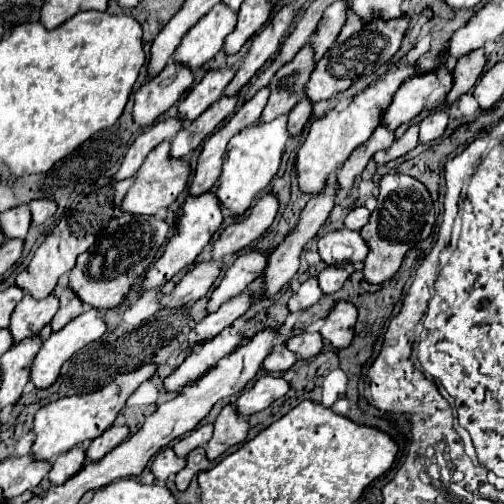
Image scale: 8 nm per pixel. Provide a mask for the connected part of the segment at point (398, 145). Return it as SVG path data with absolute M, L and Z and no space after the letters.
M411 125L399 139L393 141L393 145L389 149L375 153L373 159L375 159L377 165L385 165L385 163L395 161L395 159L403 157L405 153L413 151L417 145L419 145L419 127L417 125Z

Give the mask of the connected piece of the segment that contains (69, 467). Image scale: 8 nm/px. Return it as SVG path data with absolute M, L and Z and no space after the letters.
M75 447L75 449L71 449L71 453L63 453L63 457L57 457L53 461L53 469L49 471L47 477L49 477L51 485L63 485L83 465L85 465L85 453L83 453L83 449Z

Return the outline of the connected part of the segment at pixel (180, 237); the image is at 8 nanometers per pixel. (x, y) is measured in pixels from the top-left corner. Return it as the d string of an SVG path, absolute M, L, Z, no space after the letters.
M207 191L207 193L197 195L197 197L187 197L187 201L181 207L181 217L179 217L179 223L177 223L177 233L165 245L165 253L147 271L143 289L149 291L149 289L155 289L155 287L161 287L165 281L169 281L177 273L181 273L185 269L185 265L193 263L195 257L209 243L209 239L213 237L213 233L219 229L221 223L223 223L223 205L219 203L219 197L217 197L215 191Z

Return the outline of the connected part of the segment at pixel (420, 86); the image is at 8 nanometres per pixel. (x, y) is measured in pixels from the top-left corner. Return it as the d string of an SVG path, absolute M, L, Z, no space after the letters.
M445 65L437 67L437 69L431 71L431 73L425 73L425 75L417 75L417 77L407 79L407 81L395 91L391 105L383 111L383 115L381 115L381 119L379 119L379 125L385 125L389 131L397 131L399 125L403 125L403 123L415 119L415 117L425 109L425 105L427 105L427 111L435 111L439 105L445 103L445 97L447 97L447 93L449 93L451 85L453 85L453 77L451 77L451 71L449 71Z

